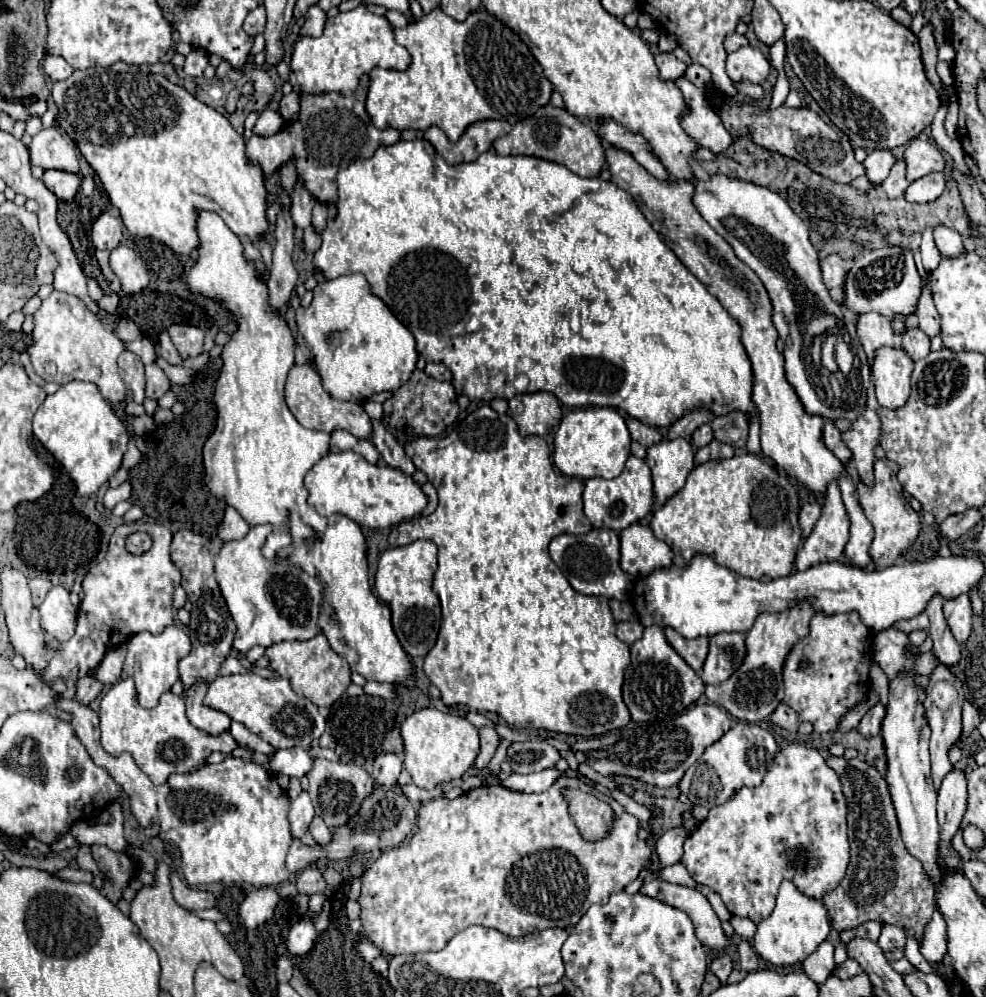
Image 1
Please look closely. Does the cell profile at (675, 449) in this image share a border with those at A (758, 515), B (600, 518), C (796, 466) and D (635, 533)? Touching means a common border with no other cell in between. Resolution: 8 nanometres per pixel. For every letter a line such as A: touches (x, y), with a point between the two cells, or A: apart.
A: touches (679, 490)
B: touches (651, 481)
C: apart
D: apart

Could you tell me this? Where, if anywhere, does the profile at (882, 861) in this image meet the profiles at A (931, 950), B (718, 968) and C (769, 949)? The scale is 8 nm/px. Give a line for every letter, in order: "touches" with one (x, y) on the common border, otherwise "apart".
A: touches (926, 925)
B: apart
C: touches (827, 914)

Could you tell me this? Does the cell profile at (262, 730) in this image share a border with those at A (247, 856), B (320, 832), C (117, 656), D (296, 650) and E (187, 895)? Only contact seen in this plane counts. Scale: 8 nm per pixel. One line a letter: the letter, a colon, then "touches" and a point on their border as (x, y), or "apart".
A: apart
B: apart
C: apart
D: touches (299, 694)
E: apart

